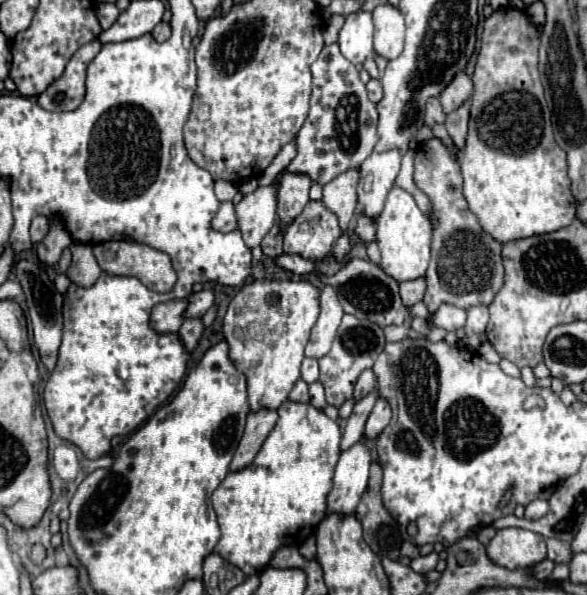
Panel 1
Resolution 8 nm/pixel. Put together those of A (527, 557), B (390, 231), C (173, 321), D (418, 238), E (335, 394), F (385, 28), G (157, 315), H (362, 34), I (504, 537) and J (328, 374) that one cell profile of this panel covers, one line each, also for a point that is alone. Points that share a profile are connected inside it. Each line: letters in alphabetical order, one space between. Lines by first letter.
A I
B D
C G
E J
F
H

